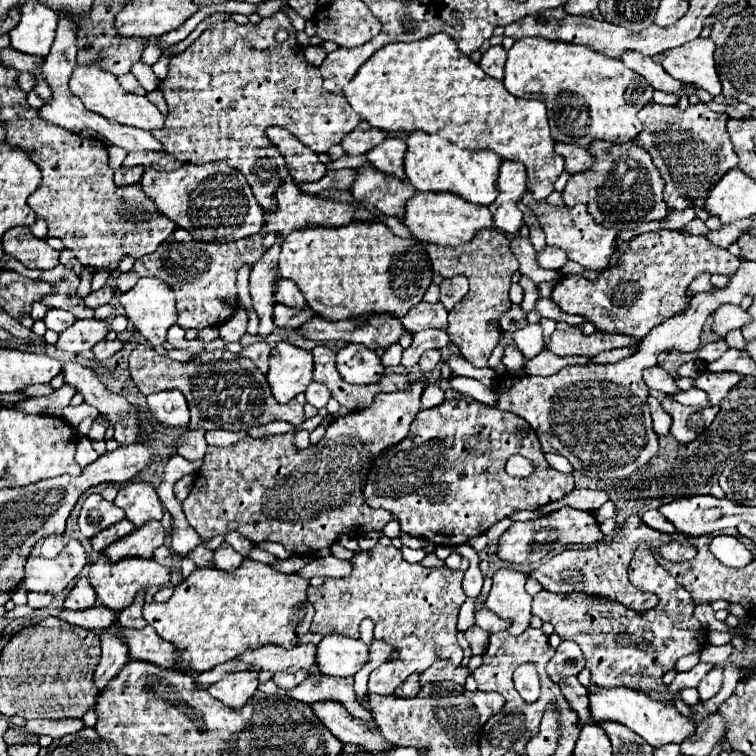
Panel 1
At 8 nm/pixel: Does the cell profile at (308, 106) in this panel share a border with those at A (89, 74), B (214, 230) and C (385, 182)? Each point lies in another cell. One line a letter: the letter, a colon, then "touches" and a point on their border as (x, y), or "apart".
A: touches (162, 126)
B: touches (234, 169)
C: apart

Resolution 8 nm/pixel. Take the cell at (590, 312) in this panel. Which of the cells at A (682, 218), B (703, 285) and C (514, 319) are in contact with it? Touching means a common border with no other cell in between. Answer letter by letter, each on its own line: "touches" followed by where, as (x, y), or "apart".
A: touches (670, 230)
B: touches (693, 279)
C: apart

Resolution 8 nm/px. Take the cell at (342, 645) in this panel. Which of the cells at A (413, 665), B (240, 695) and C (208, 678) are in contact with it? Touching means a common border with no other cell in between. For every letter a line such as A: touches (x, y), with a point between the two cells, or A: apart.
A: touches (342, 635)
B: apart
C: touches (316, 661)

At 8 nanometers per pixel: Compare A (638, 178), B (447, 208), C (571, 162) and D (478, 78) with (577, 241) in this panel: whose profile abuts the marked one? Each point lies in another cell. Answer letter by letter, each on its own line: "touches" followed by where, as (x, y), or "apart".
A: touches (586, 211)
B: apart
C: apart
D: touches (537, 201)

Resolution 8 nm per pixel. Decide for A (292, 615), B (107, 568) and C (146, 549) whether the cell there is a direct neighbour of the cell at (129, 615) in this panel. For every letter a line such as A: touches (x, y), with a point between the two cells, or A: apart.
A: touches (142, 614)
B: touches (132, 601)
C: apart

